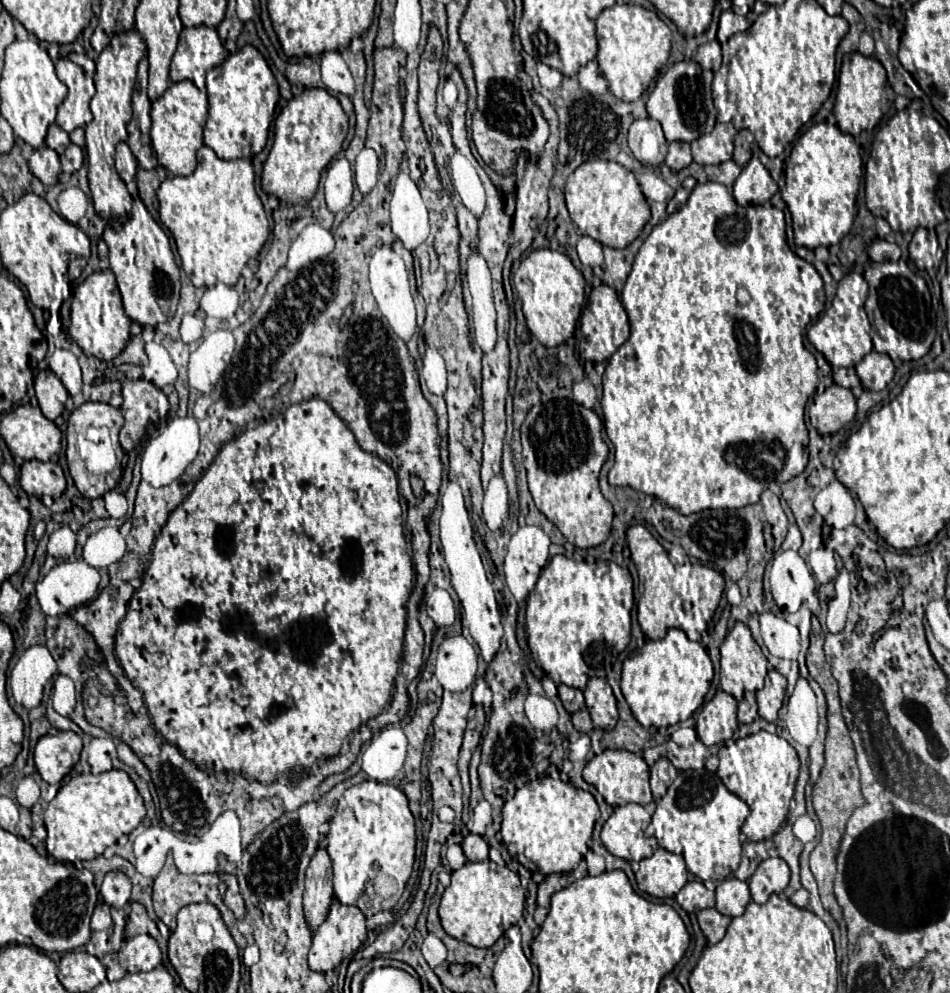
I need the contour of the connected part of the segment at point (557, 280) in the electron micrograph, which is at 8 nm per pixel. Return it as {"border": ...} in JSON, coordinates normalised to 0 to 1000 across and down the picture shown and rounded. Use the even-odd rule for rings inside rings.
{"border":[[[577,250],[558,254],[541,276],[541,288],[549,302],[556,332],[568,346],[573,346],[575,350],[583,350],[594,346],[604,336],[606,324],[613,316],[611,312],[615,310],[613,306],[617,304],[617,284],[613,274],[600,264],[596,256]]]}

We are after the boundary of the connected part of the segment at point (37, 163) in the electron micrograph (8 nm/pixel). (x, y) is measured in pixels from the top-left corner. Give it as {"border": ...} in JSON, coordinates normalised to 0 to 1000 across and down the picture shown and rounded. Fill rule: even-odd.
{"border":[[[46,147],[42,151],[36,151],[36,155],[32,157],[29,161],[32,165],[32,173],[48,187],[55,187],[55,185],[61,185],[61,177],[63,177],[63,161],[61,161],[61,155]]]}

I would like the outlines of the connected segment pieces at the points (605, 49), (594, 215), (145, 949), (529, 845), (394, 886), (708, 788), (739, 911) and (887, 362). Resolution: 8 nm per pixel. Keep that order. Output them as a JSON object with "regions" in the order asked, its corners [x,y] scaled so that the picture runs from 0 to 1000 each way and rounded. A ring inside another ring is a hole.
{"regions":[[[[648,4],[644,8],[638,8],[627,18],[627,30],[629,30],[627,62],[636,79],[640,81],[642,93],[659,103],[672,101],[703,60],[707,40],[705,28],[686,10],[680,10],[669,4]]],[[[619,161],[611,165],[596,181],[596,203],[604,226],[615,238],[642,250],[659,250],[684,222],[680,199],[663,171],[642,161]]],[[[147,941],[133,947],[128,959],[133,963],[135,979],[158,979],[171,971],[171,959],[164,947],[156,941]]],[[[579,781],[560,785],[543,796],[528,814],[528,848],[537,860],[543,860],[545,868],[562,878],[594,880],[602,878],[615,860],[623,844],[627,826],[632,824],[629,810],[621,798],[604,794],[600,788],[583,785]]],[[[383,785],[366,794],[347,826],[343,858],[349,866],[352,902],[358,910],[377,912],[385,924],[408,918],[423,902],[436,872],[438,838],[425,798],[411,790]]],[[[722,775],[714,779],[701,802],[691,808],[686,831],[683,830],[679,840],[689,843],[699,856],[718,860],[731,882],[760,888],[779,870],[779,832],[785,822],[787,810],[771,800],[752,777]]],[[[764,884],[760,890],[754,892],[754,916],[758,920],[768,924],[781,922],[787,908],[789,908],[789,896],[785,888],[777,884]]],[[[916,354],[901,367],[901,377],[907,383],[909,393],[931,393],[941,379],[941,367],[937,359]]]]}

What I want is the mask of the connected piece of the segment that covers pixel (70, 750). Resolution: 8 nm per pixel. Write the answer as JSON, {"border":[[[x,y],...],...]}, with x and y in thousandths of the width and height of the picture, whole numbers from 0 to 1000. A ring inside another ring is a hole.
{"border":[[[61,737],[57,741],[44,741],[36,753],[38,775],[51,790],[61,790],[74,773],[82,767],[86,745],[78,737]],[[65,759],[76,763],[76,769],[65,769]]]}

